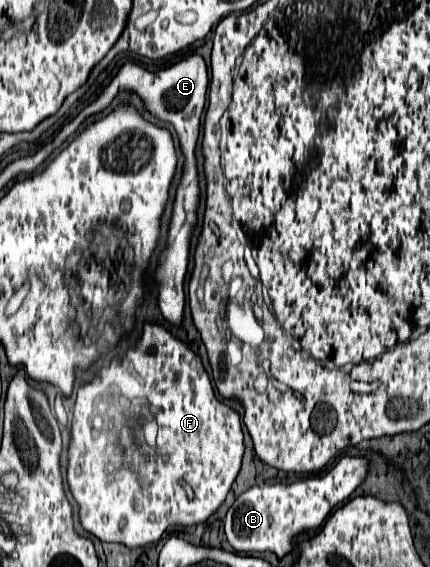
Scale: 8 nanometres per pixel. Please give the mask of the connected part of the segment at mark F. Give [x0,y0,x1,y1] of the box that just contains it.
[66,321,244,549]

